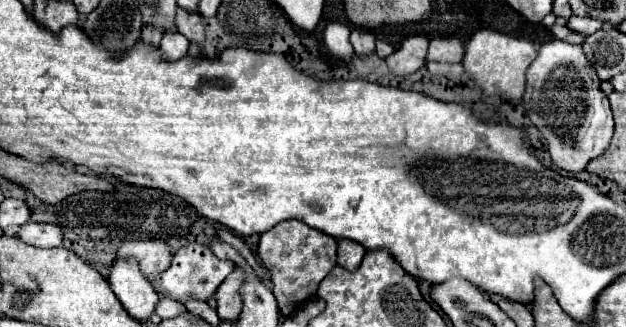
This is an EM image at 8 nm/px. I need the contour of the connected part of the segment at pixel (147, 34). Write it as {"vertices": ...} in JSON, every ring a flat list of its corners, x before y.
{"vertices":[[142,26,142,42,146,42,148,46,158,46,162,34,158,34,158,30,154,30,152,26]]}

